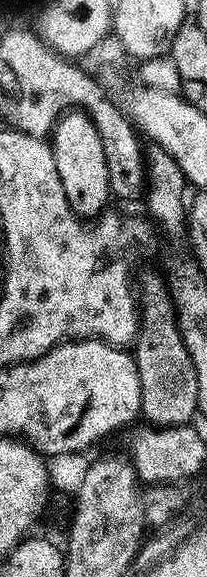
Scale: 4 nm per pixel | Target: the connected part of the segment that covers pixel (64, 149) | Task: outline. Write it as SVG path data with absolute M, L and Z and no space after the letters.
M77 110L67 111L59 116L52 133L52 147L56 158L56 170L60 174L60 186L80 218L97 218L102 215L106 204L112 200L110 191L110 171L104 162L104 146L100 142L98 127L89 116Z

